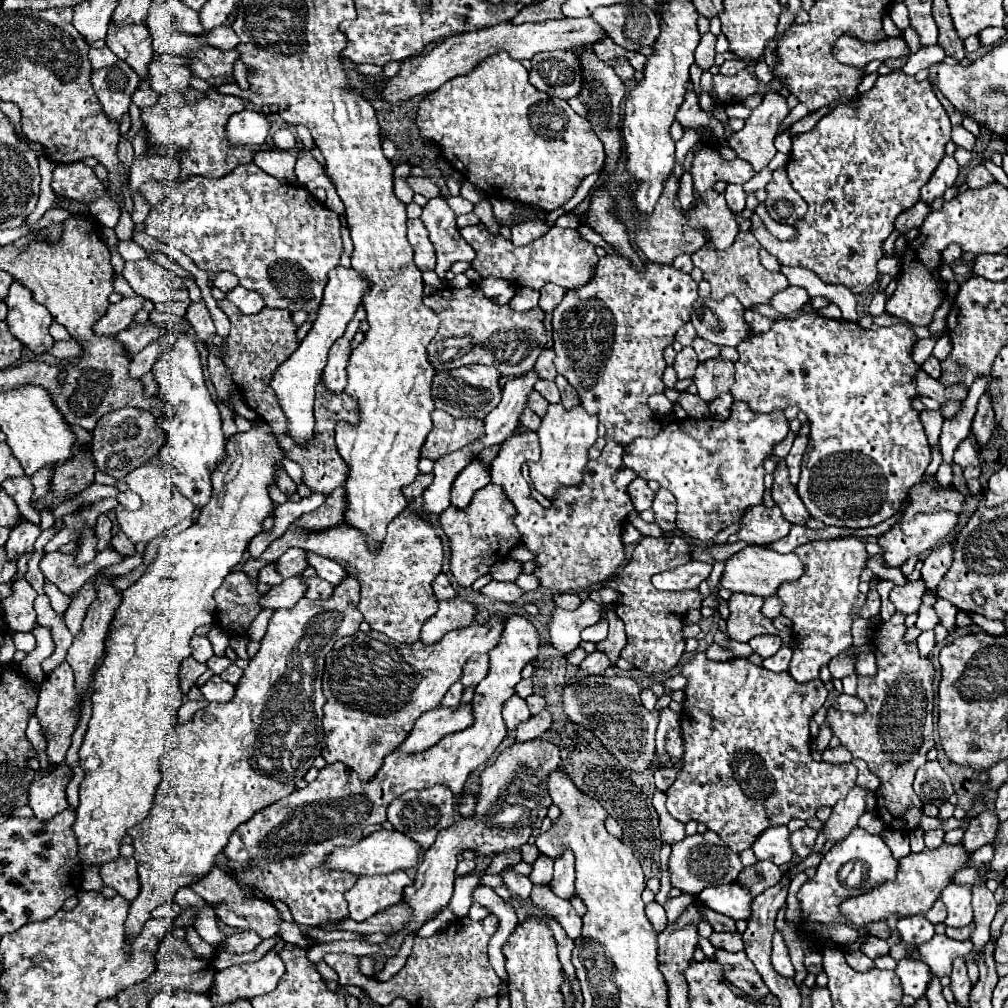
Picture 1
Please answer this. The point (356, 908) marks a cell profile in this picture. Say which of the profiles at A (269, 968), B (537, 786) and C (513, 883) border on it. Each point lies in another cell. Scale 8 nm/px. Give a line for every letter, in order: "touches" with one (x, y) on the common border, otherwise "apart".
A: apart
B: touches (405, 888)
C: apart

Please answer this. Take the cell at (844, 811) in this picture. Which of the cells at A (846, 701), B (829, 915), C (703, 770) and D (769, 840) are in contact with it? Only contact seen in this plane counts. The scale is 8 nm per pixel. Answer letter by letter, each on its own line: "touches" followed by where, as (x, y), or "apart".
A: apart
B: touches (849, 834)
C: touches (845, 796)
D: apart

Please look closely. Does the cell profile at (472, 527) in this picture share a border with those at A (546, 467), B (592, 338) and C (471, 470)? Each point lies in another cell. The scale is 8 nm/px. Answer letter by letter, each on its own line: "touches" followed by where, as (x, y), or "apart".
A: apart
B: touches (513, 505)
C: touches (472, 498)

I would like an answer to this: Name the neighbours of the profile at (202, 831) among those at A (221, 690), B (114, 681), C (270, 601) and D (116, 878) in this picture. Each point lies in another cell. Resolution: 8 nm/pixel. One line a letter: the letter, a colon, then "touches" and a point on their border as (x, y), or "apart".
A: touches (226, 701)
B: touches (157, 784)
C: touches (291, 606)
D: touches (138, 879)

